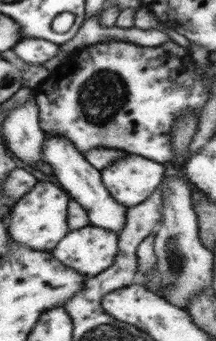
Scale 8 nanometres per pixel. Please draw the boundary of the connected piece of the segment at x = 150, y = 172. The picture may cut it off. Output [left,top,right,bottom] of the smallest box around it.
[102,153,165,208]

